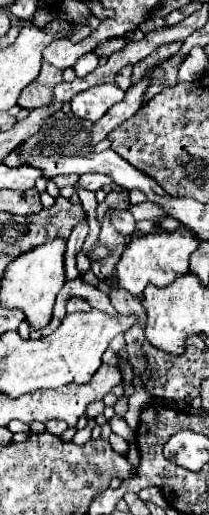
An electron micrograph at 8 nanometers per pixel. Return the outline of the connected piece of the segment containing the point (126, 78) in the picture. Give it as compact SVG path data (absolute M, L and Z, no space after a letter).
M128 65L128 67L120 69L120 73L116 75L114 83L116 83L120 89L124 89L124 91L126 91L126 89L132 85L132 65Z

